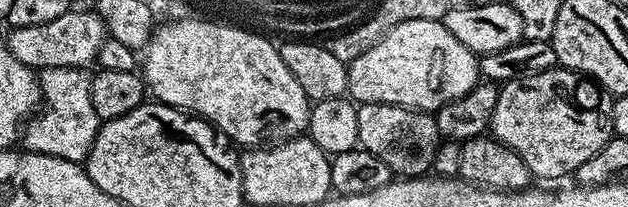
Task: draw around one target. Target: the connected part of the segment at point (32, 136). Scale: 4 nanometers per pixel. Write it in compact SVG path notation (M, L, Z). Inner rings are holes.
M57 66L42 69L38 77L41 107L22 129L22 147L28 152L49 154L53 158L65 158L65 162L83 164L101 123L97 110L93 110L93 98L89 98L92 73L82 68Z

